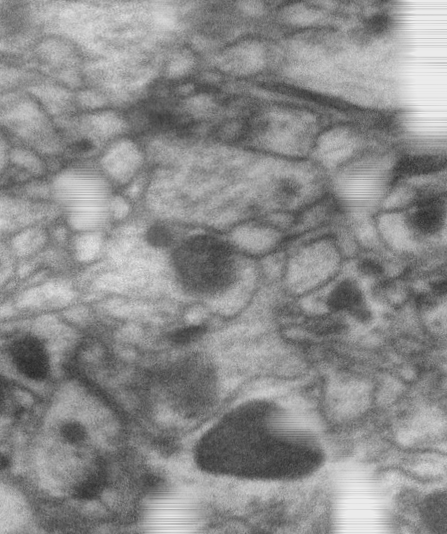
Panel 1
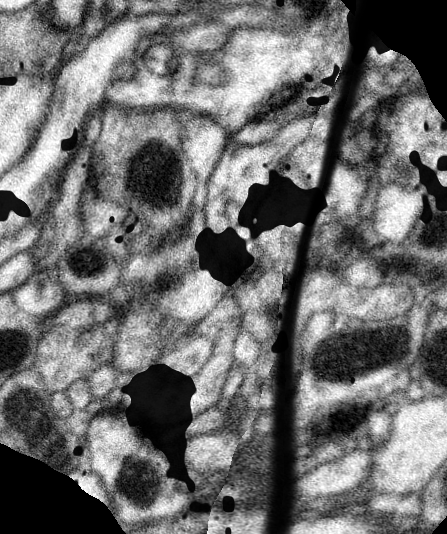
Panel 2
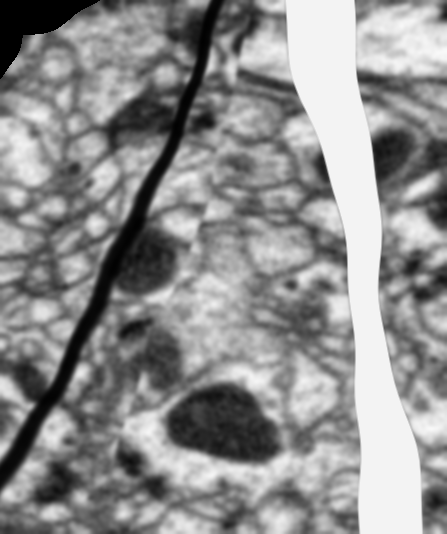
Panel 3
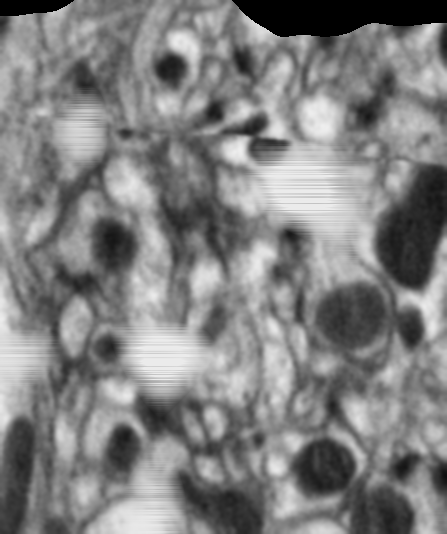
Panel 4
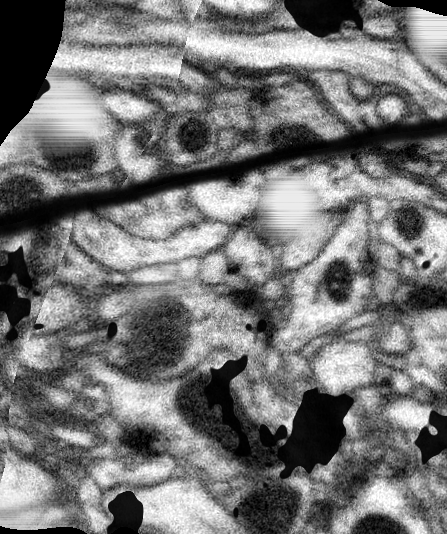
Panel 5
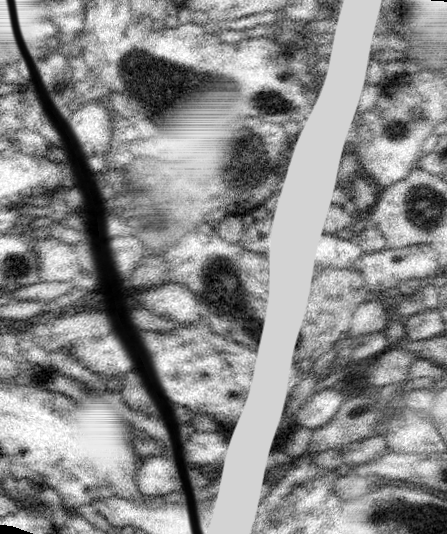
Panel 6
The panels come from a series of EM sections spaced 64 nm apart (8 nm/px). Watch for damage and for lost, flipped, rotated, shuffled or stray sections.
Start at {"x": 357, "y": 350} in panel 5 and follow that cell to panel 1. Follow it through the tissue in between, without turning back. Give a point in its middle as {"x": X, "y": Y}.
{"x": 348, "y": 394}

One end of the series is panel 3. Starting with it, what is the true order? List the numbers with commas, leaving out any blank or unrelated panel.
3, 1, 6, 4, 5, 2

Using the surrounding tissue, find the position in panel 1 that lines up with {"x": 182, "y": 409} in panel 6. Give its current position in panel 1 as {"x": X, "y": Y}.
{"x": 222, "y": 141}

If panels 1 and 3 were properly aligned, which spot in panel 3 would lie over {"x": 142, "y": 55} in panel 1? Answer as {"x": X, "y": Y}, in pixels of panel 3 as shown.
{"x": 132, "y": 71}

